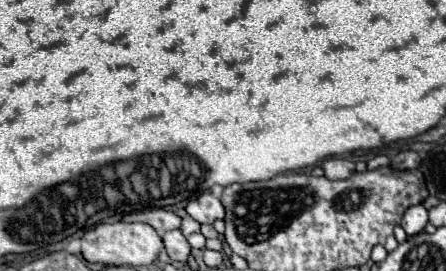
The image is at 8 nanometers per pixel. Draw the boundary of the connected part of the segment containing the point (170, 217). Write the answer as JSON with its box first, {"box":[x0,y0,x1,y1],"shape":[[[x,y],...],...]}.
{"box":[125,209,177,233],"shape":[[[149,209],[143,213],[129,213],[125,217],[125,221],[141,221],[151,225],[153,229],[157,229],[159,233],[169,231],[169,229],[177,229],[177,215],[165,209]]]}

